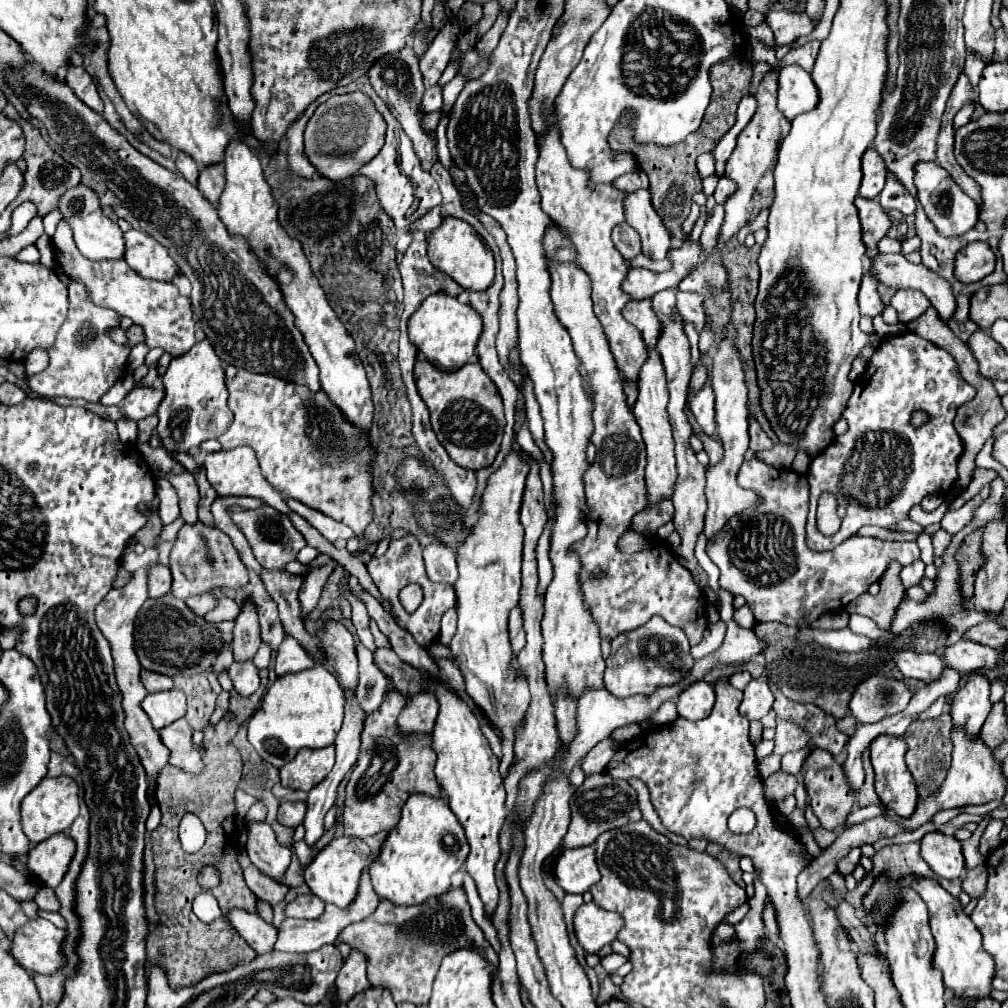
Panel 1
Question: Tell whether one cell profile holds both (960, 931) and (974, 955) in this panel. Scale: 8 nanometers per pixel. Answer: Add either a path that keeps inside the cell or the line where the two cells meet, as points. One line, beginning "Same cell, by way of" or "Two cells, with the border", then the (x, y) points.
Same cell, by way of (970, 947)

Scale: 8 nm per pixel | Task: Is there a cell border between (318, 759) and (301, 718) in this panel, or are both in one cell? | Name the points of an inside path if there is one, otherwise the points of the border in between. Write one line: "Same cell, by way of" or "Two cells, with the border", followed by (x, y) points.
Two cells, with the border (279, 769), (287, 764), (287, 762), (293, 761), (299, 750), (305, 748), (321, 749), (334, 745)

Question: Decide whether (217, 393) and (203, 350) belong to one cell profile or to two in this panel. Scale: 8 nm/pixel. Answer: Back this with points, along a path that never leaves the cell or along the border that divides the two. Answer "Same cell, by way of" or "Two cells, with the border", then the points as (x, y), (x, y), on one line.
Same cell, by way of (197, 375)

